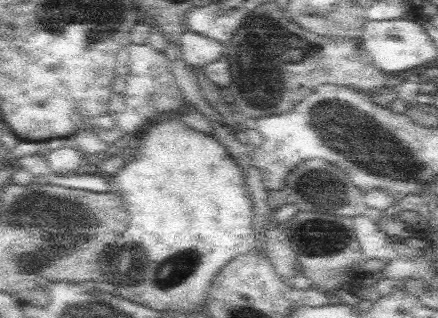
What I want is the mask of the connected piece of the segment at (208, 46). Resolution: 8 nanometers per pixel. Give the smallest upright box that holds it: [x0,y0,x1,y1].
[180,30,227,67]

